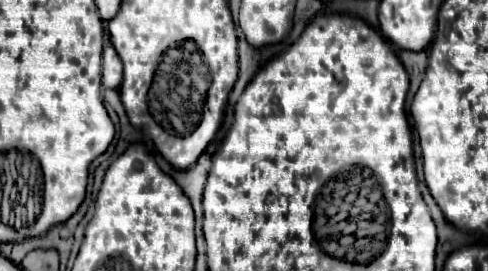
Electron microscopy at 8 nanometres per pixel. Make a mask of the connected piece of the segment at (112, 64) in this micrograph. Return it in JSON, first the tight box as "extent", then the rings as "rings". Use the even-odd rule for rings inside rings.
{"extent":[102,45,122,89],"rings":[[[106,45],[102,51],[102,85],[118,89],[122,83],[122,61],[112,45]]]}

